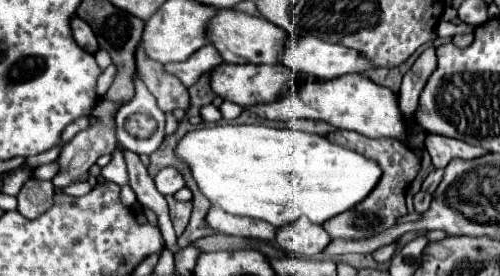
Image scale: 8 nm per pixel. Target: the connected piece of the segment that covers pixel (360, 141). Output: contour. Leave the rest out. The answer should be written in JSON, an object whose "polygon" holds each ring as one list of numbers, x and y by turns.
{"polygon":[[335,130,335,132,329,132,327,134,329,142,333,144,339,144,347,150,353,150,353,152,359,152,363,154,365,158,369,160,375,160,379,164,379,168,383,170,381,174,381,180,377,182,377,186,373,188,373,192,361,200,357,206,353,206,351,210,347,212,341,212,339,216,333,216,329,218,325,224,321,224,327,234,331,238,345,238,345,240,361,240,361,238,371,238,379,232,385,232,389,230,395,220,399,216,405,216,407,214,407,206,405,206,405,190,407,186,417,178,419,170,421,170,421,158,409,150,405,144,393,140,393,138,381,138,381,140,371,140,371,138,365,138,357,132,349,132,349,130]]}

